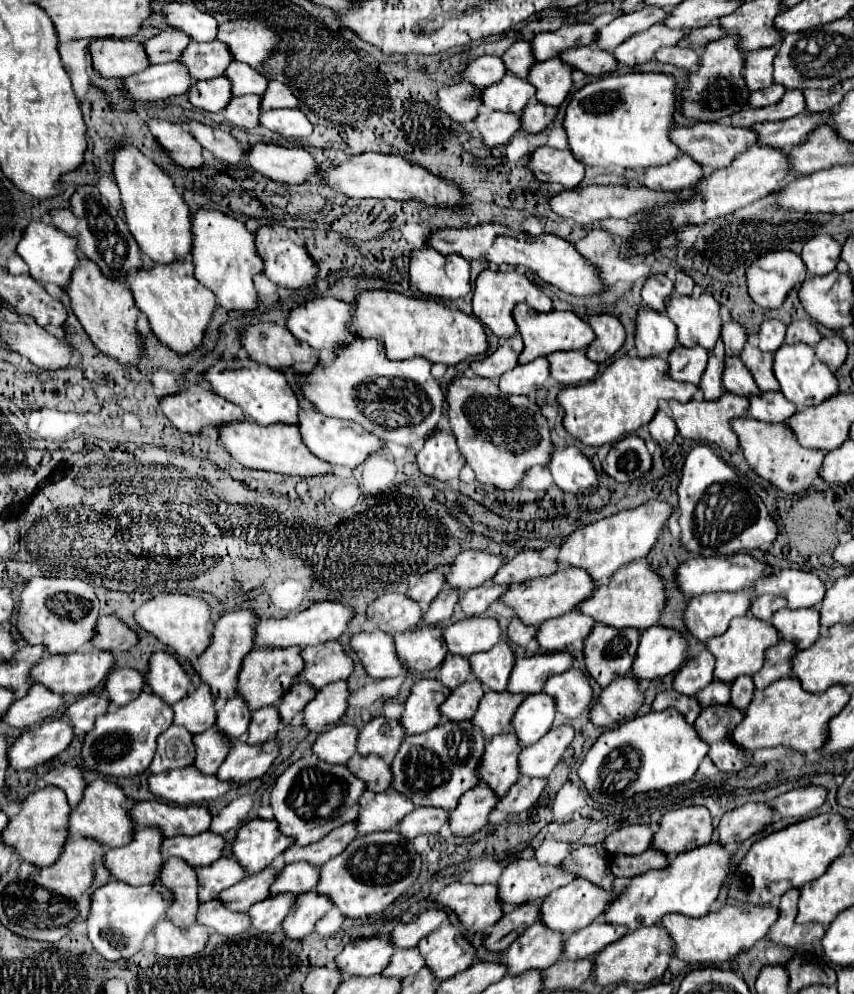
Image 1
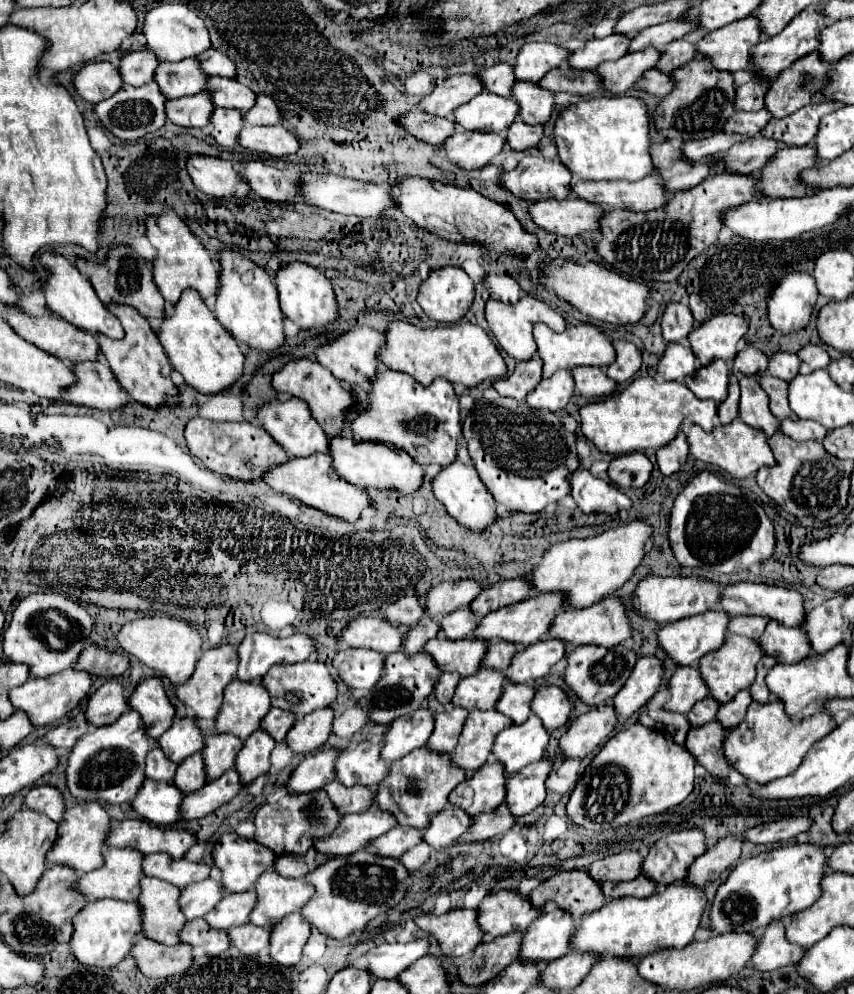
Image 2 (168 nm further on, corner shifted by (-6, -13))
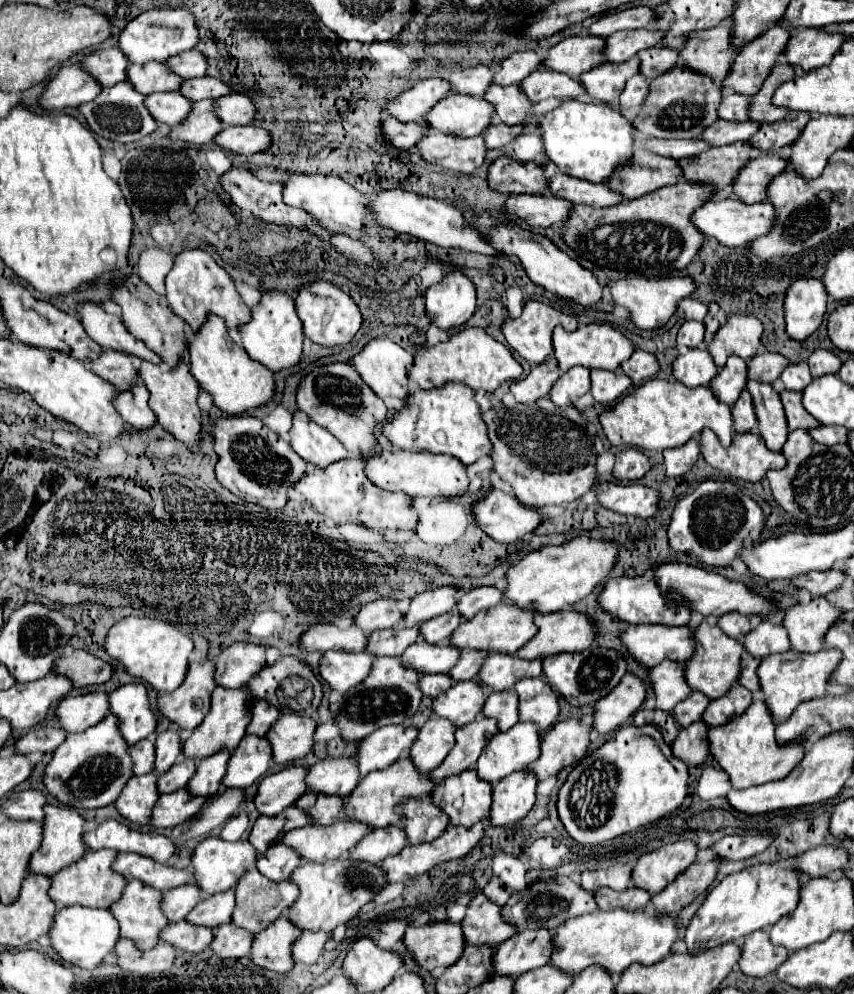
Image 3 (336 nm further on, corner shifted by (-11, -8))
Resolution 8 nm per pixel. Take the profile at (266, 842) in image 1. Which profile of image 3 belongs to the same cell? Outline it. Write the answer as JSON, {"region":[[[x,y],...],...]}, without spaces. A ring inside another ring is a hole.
{"region":[[[208,837],[204,841],[198,843],[198,847],[192,853],[192,875],[194,875],[194,883],[200,887],[202,893],[206,895],[214,895],[214,893],[222,893],[228,891],[236,885],[236,881],[248,871],[252,869],[256,863],[256,851],[248,841],[236,841],[236,843],[228,843],[222,841],[220,837]]]}

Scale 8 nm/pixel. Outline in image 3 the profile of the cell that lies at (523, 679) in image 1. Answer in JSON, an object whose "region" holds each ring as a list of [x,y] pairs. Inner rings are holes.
{"region":[[[514,691],[490,693],[482,713],[488,719],[496,719],[500,731],[508,731],[518,723],[518,695]]]}

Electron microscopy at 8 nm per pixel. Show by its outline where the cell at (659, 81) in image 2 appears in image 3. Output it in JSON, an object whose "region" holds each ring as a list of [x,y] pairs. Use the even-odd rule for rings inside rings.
{"region":[[[638,73],[632,79],[628,79],[620,95],[620,111],[626,115],[632,115],[644,103],[646,95],[648,95],[648,81]]]}

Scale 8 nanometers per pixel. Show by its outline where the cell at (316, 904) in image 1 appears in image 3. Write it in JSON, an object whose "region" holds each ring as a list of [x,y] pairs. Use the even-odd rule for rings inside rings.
{"region":[[[286,915],[278,917],[264,931],[256,933],[250,951],[252,963],[274,973],[288,973],[294,967],[290,949],[300,933],[302,931],[294,927]]]}

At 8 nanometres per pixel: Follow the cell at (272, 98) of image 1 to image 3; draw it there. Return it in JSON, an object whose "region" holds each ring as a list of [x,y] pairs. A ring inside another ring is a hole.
{"region":[[[232,93],[214,99],[214,115],[224,125],[250,125],[254,119],[254,105],[248,95]]]}

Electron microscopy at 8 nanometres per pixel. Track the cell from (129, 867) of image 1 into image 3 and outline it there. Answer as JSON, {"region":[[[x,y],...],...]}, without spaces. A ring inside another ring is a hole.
{"region":[[[100,849],[100,851],[86,851],[82,859],[76,863],[60,869],[56,875],[50,877],[48,895],[58,907],[68,905],[82,905],[82,907],[110,907],[116,899],[120,899],[126,879],[112,871],[112,861],[116,859],[116,851]]]}

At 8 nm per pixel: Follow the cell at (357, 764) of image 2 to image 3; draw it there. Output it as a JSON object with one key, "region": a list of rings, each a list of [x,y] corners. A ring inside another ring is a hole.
{"region":[[[324,759],[312,765],[306,773],[306,787],[318,795],[338,795],[346,797],[360,781],[356,759]]]}

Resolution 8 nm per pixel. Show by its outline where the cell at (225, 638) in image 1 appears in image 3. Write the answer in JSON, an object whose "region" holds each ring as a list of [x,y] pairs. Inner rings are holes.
{"region":[[[208,659],[194,663],[176,691],[158,695],[158,711],[178,729],[194,729],[210,711],[214,687],[214,665]]]}

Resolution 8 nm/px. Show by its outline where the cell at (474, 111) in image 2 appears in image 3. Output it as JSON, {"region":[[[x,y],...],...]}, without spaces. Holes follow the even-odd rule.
{"region":[[[446,95],[424,115],[424,123],[446,135],[474,137],[490,125],[492,111],[492,105],[480,97]]]}

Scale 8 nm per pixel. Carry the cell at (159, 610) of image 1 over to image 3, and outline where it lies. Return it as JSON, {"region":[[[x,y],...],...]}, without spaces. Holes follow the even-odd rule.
{"region":[[[130,615],[112,625],[112,629],[106,635],[104,649],[114,661],[118,661],[124,667],[128,675],[142,679],[142,683],[150,685],[156,693],[170,693],[186,677],[188,655],[194,649],[194,643],[188,635],[180,633],[174,625],[166,621]]]}

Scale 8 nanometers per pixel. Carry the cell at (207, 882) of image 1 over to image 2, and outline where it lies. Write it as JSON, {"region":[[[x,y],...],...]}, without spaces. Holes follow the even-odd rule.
{"region":[[[207,878],[203,882],[189,884],[183,890],[179,904],[181,904],[181,910],[187,916],[187,920],[193,920],[193,918],[199,918],[199,916],[205,916],[207,912],[211,912],[225,894],[227,894],[227,890],[223,888],[221,882]]]}

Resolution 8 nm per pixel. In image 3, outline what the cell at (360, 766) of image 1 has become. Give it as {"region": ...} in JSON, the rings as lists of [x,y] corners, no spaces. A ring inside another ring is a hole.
{"region":[[[304,793],[298,801],[296,807],[310,813],[312,825],[330,825],[338,821],[344,813],[344,799],[336,795],[314,795],[314,793]]]}

